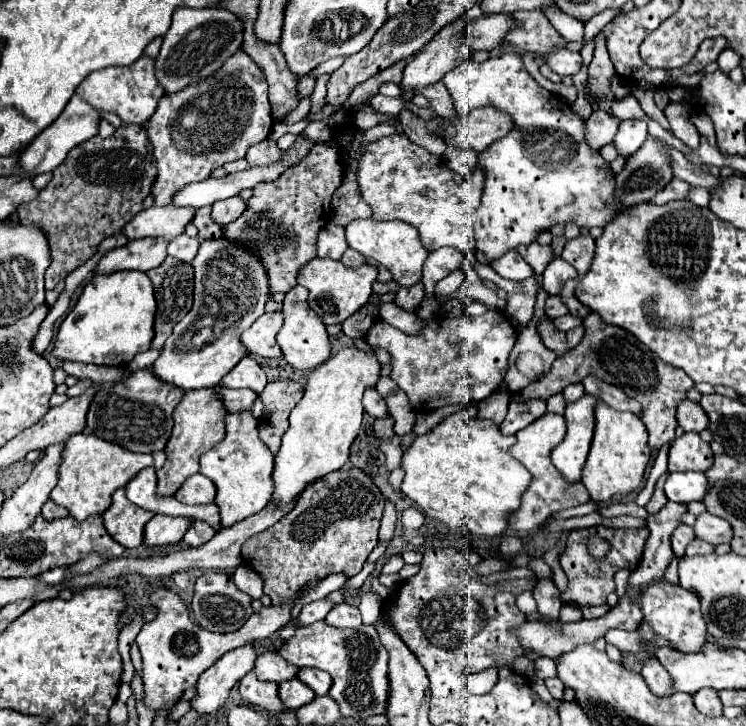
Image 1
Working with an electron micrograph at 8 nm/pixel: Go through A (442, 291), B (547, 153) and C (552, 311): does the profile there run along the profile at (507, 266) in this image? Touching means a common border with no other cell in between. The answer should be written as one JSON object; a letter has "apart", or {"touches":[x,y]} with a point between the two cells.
{"A":"apart","B":{"touches":[502,255]},"C":"apart"}

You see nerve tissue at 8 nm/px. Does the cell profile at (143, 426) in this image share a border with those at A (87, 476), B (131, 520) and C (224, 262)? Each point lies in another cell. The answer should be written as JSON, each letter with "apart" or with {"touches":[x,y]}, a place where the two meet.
{"A":{"touches":[115,443]},"B":"apart","C":{"touches":[166,381]}}

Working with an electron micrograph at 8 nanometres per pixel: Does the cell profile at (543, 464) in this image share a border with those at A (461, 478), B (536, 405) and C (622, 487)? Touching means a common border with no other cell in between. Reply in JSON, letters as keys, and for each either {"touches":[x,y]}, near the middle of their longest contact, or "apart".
{"A":{"touches":[527,486]},"B":{"touches":[531,423]},"C":{"touches":[586,490]}}

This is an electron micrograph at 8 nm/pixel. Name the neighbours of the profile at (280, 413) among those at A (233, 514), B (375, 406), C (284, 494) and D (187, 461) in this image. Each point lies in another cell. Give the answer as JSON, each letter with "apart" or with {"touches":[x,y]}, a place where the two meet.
{"A":{"touches":[262,439]},"B":"apart","C":{"touches":[288,417]},"D":"apart"}

